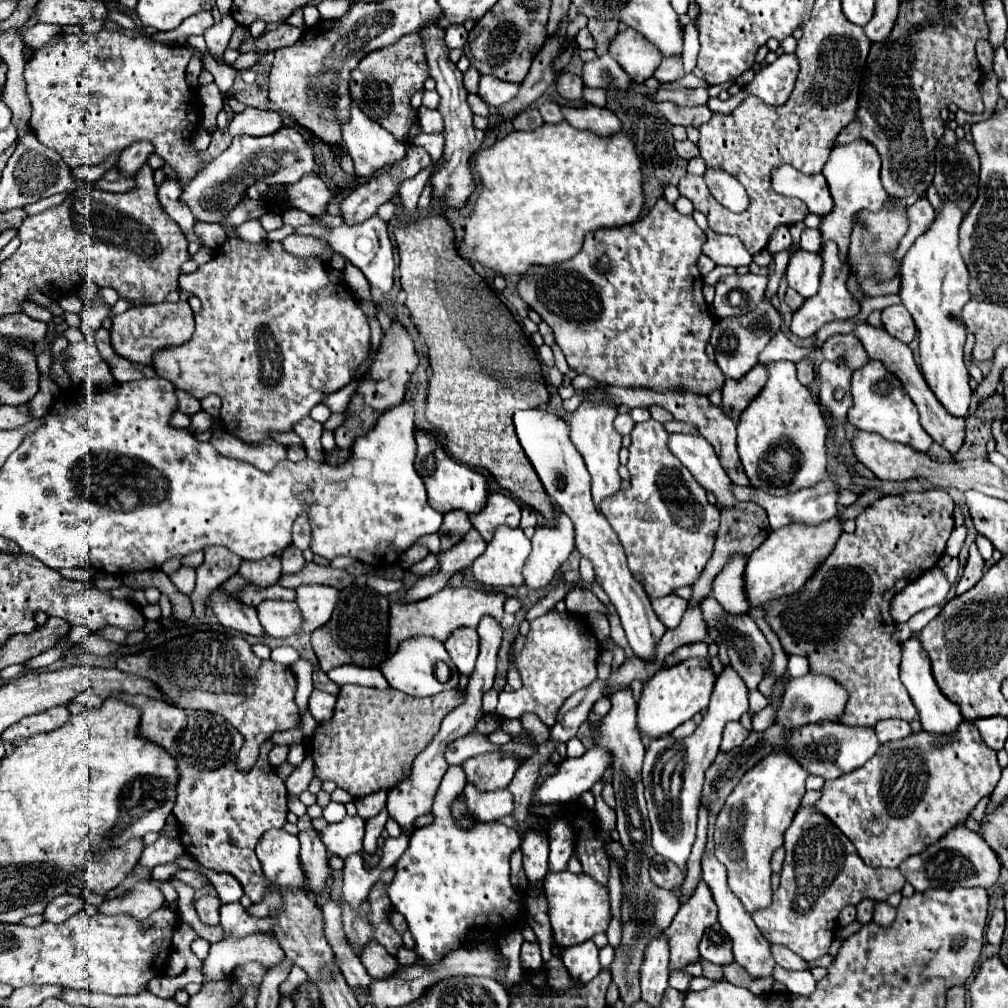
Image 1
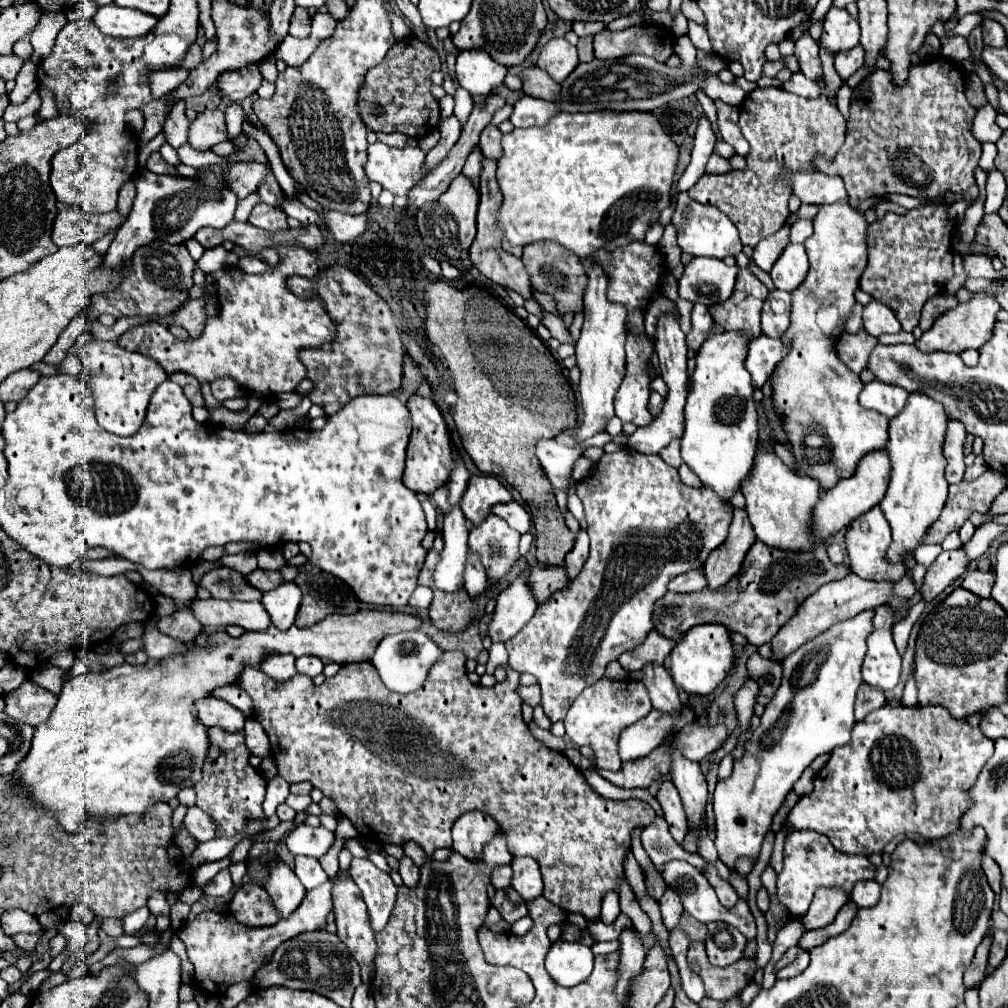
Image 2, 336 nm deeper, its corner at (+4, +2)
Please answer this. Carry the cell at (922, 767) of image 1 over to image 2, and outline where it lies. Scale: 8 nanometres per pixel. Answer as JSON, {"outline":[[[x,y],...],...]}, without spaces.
{"outline":[[[886,705],[874,713],[870,713],[870,717],[866,717],[866,721],[860,721],[854,725],[852,729],[852,741],[846,747],[838,747],[830,753],[828,763],[816,773],[814,777],[814,789],[806,795],[800,797],[800,801],[794,805],[794,809],[788,813],[786,817],[786,825],[782,827],[782,831],[776,833],[776,843],[774,843],[774,853],[770,857],[770,865],[774,867],[776,873],[780,873],[782,869],[782,849],[784,849],[784,839],[786,839],[786,827],[790,829],[808,829],[808,831],[816,831],[826,835],[832,845],[846,855],[882,855],[884,847],[896,839],[898,835],[904,837],[912,837],[912,835],[922,835],[924,839],[942,839],[948,837],[950,833],[958,831],[958,817],[962,817],[962,809],[966,809],[966,789],[970,789],[970,785],[974,785],[978,773],[982,771],[982,765],[988,761],[988,757],[994,751],[994,741],[988,739],[978,727],[970,727],[966,719],[956,719],[952,717],[952,713],[944,707],[914,707],[914,709],[906,709],[902,705]]]}

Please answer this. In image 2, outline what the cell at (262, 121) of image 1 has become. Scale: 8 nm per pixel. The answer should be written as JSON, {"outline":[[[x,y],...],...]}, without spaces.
{"outline":[[[214,109],[198,113],[196,121],[190,125],[188,143],[194,145],[194,149],[210,149],[220,141],[228,141],[224,111]]]}

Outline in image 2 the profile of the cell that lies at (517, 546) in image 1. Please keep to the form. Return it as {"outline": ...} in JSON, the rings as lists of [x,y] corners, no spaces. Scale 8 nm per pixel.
{"outline":[[[490,515],[486,521],[482,521],[482,525],[470,529],[468,545],[480,555],[488,579],[498,583],[520,561],[518,541],[520,533],[516,529],[512,529],[500,517]]]}

